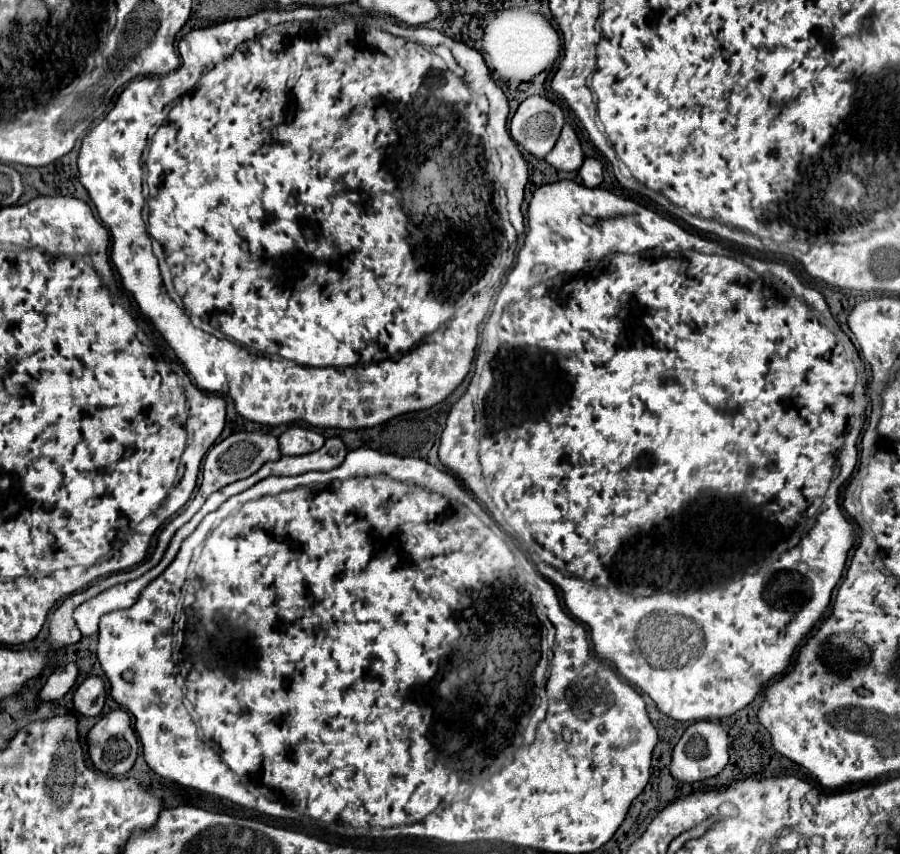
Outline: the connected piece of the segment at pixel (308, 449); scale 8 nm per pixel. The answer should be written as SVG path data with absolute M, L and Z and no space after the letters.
M292 425L286 433L278 437L278 441L282 445L284 455L306 455L306 453L314 453L316 449L320 449L326 439L314 429Z

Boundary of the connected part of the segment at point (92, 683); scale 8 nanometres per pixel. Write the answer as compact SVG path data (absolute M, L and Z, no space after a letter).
M90 675L74 693L74 707L82 715L100 715L104 701L106 701L106 685L96 675Z

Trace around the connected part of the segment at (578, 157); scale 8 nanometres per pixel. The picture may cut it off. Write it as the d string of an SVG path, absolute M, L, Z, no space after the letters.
M566 123L558 143L554 145L554 149L546 155L546 161L558 169L558 171L576 171L580 169L582 161L584 161L584 151L580 145L580 139L576 137L576 131Z

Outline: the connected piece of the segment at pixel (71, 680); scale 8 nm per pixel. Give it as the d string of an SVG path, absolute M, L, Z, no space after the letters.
M66 663L62 667L58 667L46 681L46 685L40 691L40 701L56 701L60 697L64 697L70 687L76 683L78 677L78 667L76 663Z

